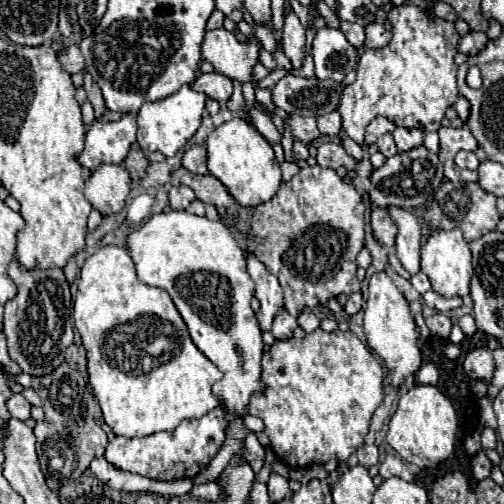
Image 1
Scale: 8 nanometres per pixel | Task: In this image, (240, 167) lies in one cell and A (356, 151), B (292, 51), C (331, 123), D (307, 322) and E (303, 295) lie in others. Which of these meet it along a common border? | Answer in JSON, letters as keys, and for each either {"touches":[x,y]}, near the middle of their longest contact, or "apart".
{"A":"apart","B":"apart","C":"apart","D":"apart","E":{"touches":[269,199]}}

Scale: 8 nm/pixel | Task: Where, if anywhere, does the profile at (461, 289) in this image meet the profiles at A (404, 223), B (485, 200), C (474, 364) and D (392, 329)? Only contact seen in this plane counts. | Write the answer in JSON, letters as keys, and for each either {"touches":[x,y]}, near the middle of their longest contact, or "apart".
{"A":{"touches":[420,254]},"B":{"touches":[452,229]},"C":"apart","D":"apart"}

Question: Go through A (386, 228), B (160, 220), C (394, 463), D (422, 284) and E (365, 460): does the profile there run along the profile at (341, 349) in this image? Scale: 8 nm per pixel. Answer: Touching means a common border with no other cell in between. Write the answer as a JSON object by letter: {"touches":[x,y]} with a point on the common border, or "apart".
{"A":"apart","B":{"touches":[260,381]},"C":"apart","D":"apart","E":{"touches":[357,447]}}

